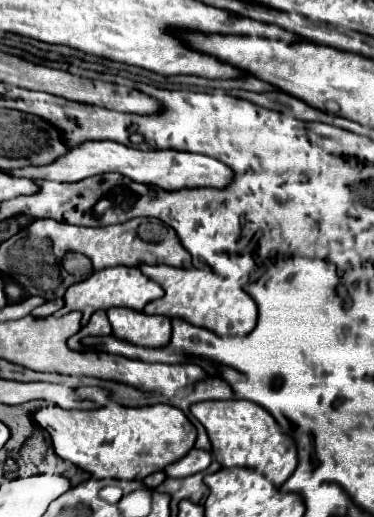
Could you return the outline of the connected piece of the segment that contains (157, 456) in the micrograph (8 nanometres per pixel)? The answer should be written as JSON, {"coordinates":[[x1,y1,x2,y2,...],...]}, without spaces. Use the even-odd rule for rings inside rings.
{"coordinates":[[108,403,92,411,66,411,48,405,34,415,36,423,52,437,54,451,64,461,74,463,96,479,136,479,162,471,166,465,182,459,196,441,196,427,172,405,122,407]]}

